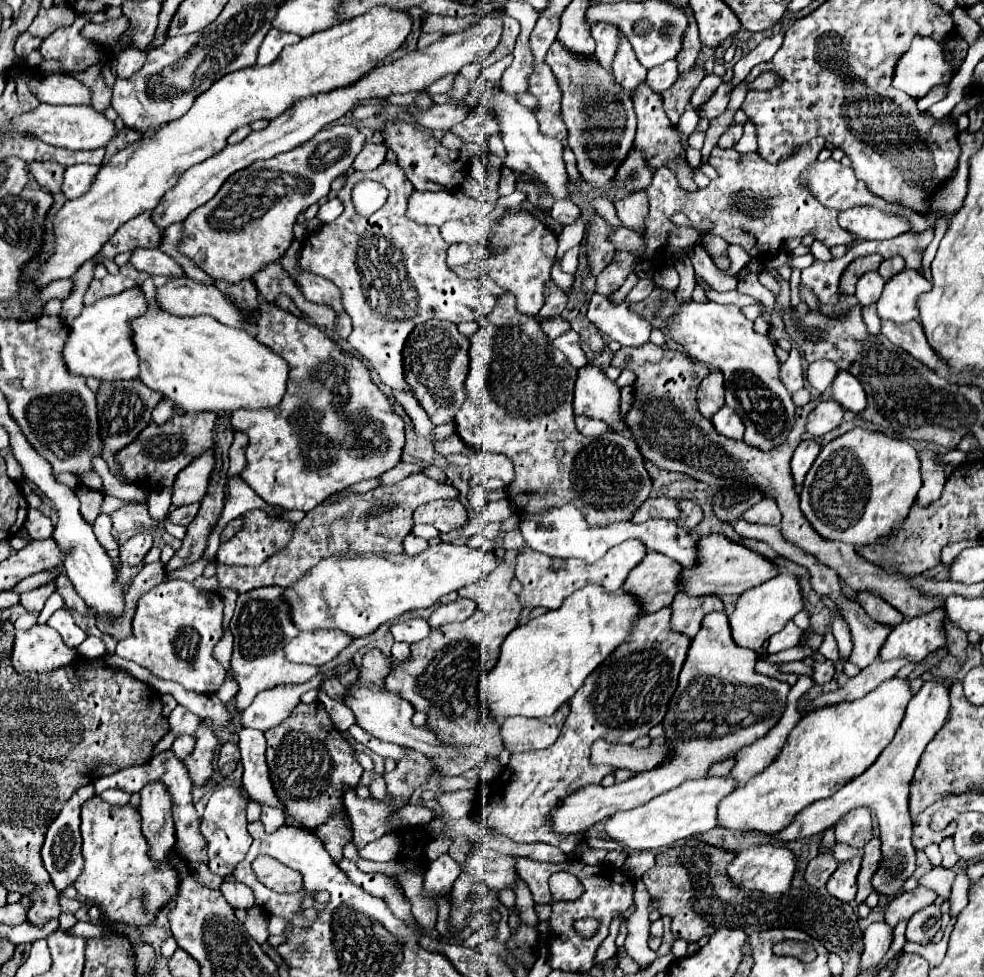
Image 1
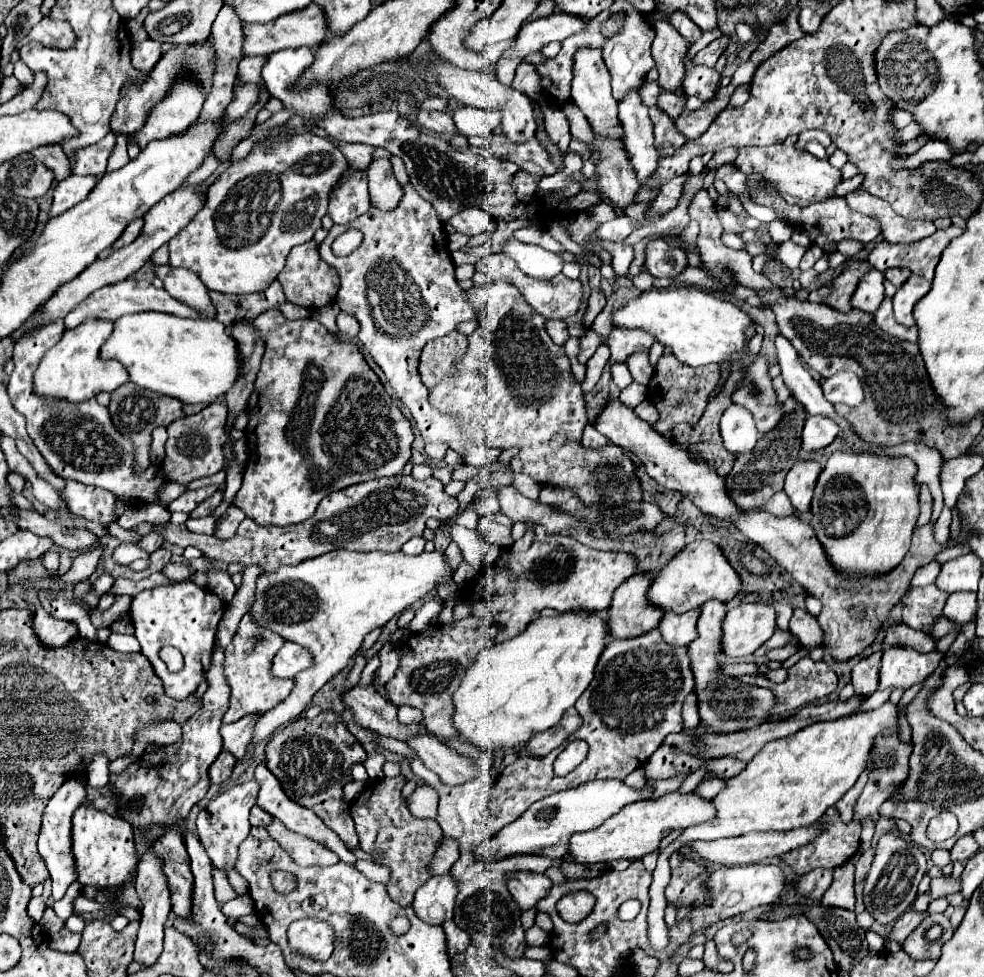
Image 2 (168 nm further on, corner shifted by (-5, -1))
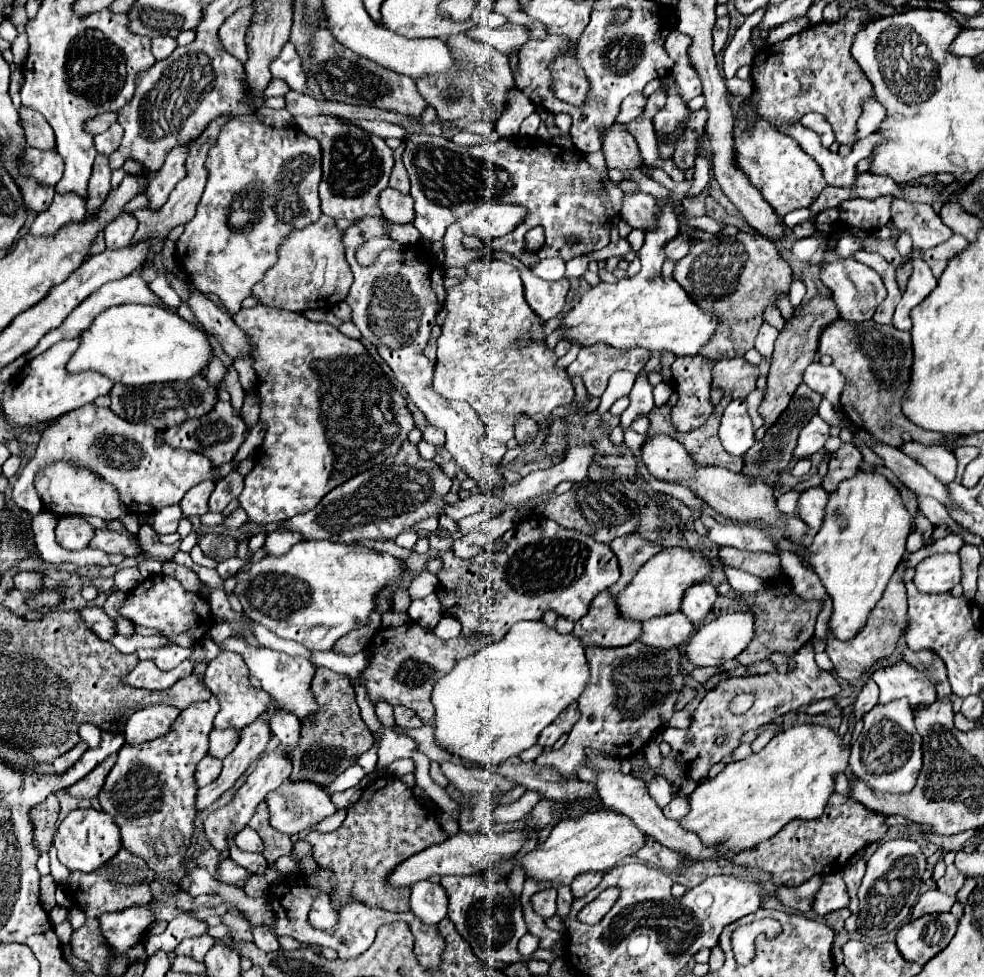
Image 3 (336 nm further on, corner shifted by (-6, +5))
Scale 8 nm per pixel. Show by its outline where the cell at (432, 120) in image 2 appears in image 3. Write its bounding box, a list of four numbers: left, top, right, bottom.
[311,29,427,119]

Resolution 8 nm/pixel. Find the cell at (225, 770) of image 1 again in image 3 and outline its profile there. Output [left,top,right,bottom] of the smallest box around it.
[195,755,223,787]

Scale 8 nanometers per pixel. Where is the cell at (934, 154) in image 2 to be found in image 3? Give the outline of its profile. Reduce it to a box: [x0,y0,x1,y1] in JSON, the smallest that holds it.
[783,208,810,228]

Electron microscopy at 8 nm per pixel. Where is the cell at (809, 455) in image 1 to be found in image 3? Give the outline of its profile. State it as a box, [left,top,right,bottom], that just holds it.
[797,485,827,531]

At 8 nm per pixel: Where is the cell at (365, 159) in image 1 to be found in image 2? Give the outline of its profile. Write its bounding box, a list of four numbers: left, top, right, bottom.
[368,159,402,211]

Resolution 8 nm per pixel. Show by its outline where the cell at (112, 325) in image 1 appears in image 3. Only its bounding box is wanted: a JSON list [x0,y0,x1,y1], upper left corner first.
[1,337,115,425]

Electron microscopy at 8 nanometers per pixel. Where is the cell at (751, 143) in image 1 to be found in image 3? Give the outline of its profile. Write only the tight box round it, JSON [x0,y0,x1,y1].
[563,165,719,357]

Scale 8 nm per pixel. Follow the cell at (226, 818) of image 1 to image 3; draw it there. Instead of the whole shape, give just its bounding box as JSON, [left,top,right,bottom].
[201,747,291,853]

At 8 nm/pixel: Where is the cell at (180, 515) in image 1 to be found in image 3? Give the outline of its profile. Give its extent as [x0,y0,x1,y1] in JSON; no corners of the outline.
[209,471,243,513]

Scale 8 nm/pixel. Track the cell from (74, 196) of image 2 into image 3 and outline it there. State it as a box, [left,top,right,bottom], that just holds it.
[31,193,87,235]

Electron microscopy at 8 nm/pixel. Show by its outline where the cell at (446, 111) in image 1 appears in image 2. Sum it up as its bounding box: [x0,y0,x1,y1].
[454,107,502,137]

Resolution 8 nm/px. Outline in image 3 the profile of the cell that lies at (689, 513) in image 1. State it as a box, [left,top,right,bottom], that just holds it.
[611,533,663,593]

